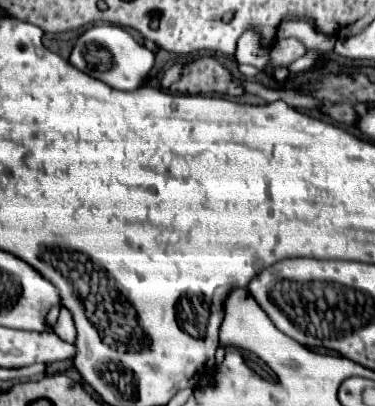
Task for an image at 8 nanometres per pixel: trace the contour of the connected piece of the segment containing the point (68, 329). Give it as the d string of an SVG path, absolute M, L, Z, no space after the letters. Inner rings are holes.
M61 309L57 323L53 327L47 327L47 331L53 331L53 333L57 333L59 339L73 343L75 341L75 327L71 323L71 313L67 309Z

